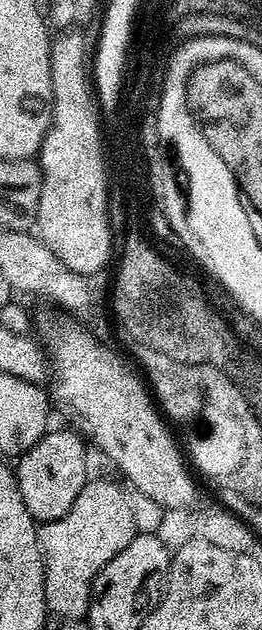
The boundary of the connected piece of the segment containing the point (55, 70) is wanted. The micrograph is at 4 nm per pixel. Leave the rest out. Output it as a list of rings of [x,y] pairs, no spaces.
[[[69,29],[52,40],[49,48],[49,56],[51,57],[51,85],[53,86],[53,120],[49,126],[49,131],[45,134],[45,140],[41,142],[41,150],[39,152],[39,166],[41,168],[41,196],[39,197],[39,209],[37,210],[37,222],[35,224],[36,234],[42,243],[46,243],[51,249],[51,253],[55,253],[55,257],[59,257],[59,261],[63,261],[63,265],[67,265],[67,269],[71,269],[76,275],[84,275],[92,277],[96,271],[101,271],[109,263],[109,254],[115,251],[115,242],[113,233],[110,231],[109,209],[111,200],[109,200],[109,179],[107,174],[106,152],[103,150],[103,139],[101,143],[101,123],[99,118],[99,103],[95,98],[95,84],[91,78],[91,43],[81,36],[82,32],[77,29]]]

